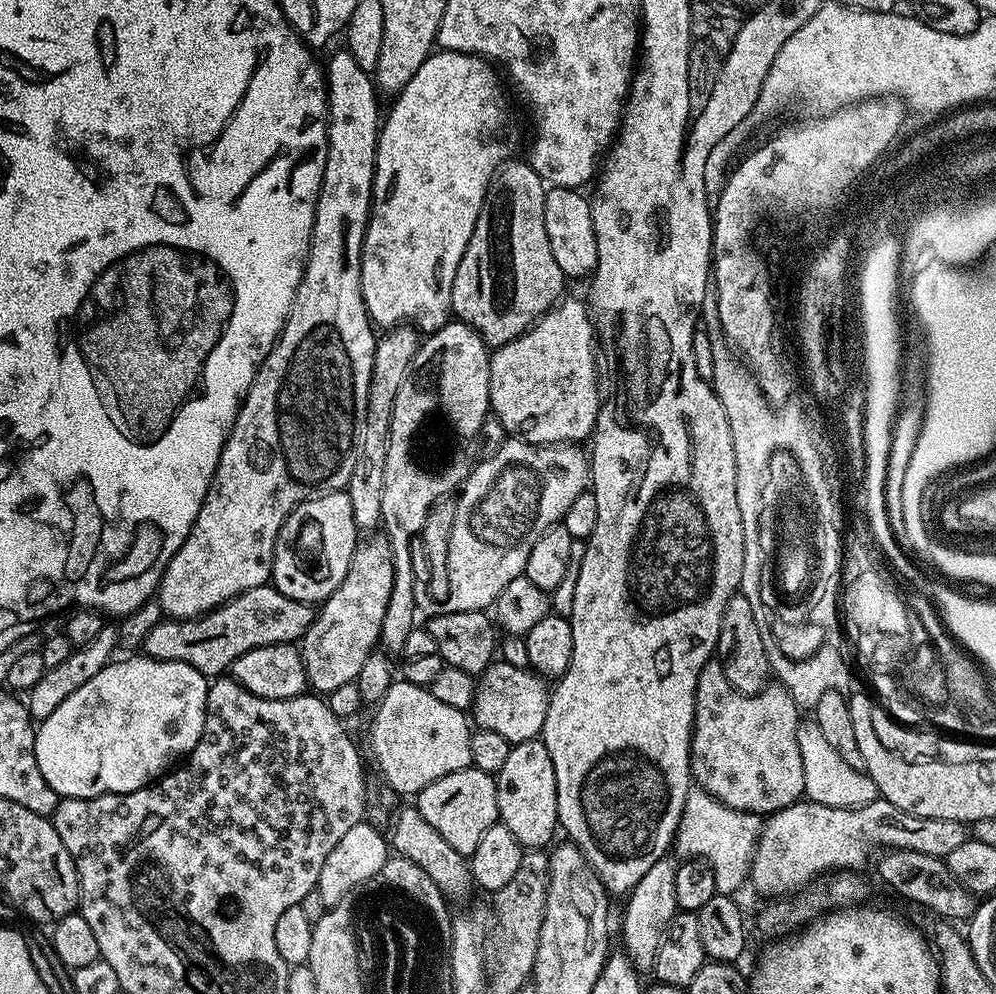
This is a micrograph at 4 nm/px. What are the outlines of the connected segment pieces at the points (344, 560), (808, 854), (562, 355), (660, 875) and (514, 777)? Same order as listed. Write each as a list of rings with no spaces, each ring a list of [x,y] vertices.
[[[344,490],[308,499],[301,499],[281,526],[276,540],[278,566],[273,567],[271,579],[274,587],[286,598],[312,606],[316,604],[315,600],[323,602],[333,596],[337,586],[346,578],[358,543],[358,513],[353,508],[353,497]]]
[[[882,798],[871,800],[861,808],[831,808],[825,804],[797,802],[779,812],[773,812],[763,821],[750,865],[750,884],[768,896],[780,896],[808,884],[819,872],[833,870],[860,870],[863,866],[864,851],[868,844],[877,844],[883,850],[921,852],[947,858],[958,850],[970,836],[969,829],[962,822],[950,818],[922,818],[909,812],[899,812],[894,805]]]
[[[561,303],[555,305],[560,309],[560,312],[556,311],[553,307],[553,311],[556,316],[552,316],[549,311],[545,312],[527,332],[523,332],[521,336],[517,336],[516,339],[509,342],[509,344],[501,344],[491,353],[489,364],[490,372],[488,373],[488,388],[489,388],[489,402],[491,404],[491,411],[500,420],[501,426],[505,430],[511,430],[511,428],[521,428],[522,431],[528,432],[528,444],[532,446],[560,446],[565,442],[564,440],[584,440],[587,441],[589,437],[593,435],[594,429],[597,427],[596,415],[600,412],[600,405],[602,404],[601,393],[592,396],[592,374],[598,370],[598,360],[594,356],[591,360],[588,360],[588,327],[593,324],[584,324],[584,313],[580,312],[580,308],[572,308],[572,304],[568,304],[568,308],[563,308]]]
[[[664,855],[632,888],[627,897],[628,909],[624,912],[624,952],[627,963],[635,968],[637,973],[651,973],[656,967],[658,946],[662,942],[664,927],[671,922],[678,911],[674,878],[676,877],[677,861],[671,855]]]
[[[543,739],[524,740],[512,745],[502,770],[495,773],[499,823],[505,824],[525,849],[547,849],[553,843],[552,831],[558,828],[556,818],[556,775],[554,762]]]

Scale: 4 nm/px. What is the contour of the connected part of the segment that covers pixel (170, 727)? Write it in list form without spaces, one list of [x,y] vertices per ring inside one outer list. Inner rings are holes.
[[[147,654],[139,655],[129,660],[113,659],[85,685],[70,693],[45,720],[39,721],[35,729],[36,761],[42,778],[55,795],[57,792],[57,797],[92,800],[95,796],[147,788],[165,775],[179,756],[187,757],[205,732],[209,686],[206,677],[182,661],[155,660]]]

